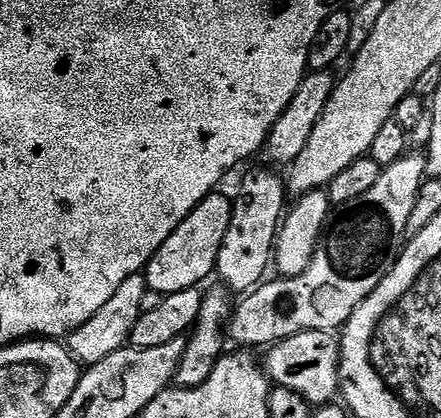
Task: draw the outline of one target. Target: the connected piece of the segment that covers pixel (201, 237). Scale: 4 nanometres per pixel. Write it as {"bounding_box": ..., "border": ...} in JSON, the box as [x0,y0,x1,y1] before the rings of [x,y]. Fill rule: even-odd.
{"bounding_box":[144,190,234,297],"border":[[[215,190],[176,226],[176,230],[156,250],[144,269],[146,287],[151,293],[158,292],[159,297],[171,296],[180,290],[197,288],[209,276],[216,272],[216,258],[220,254],[220,246],[224,246],[224,234],[228,231],[228,222],[232,222],[234,205],[231,197],[221,196],[221,191]]]}

